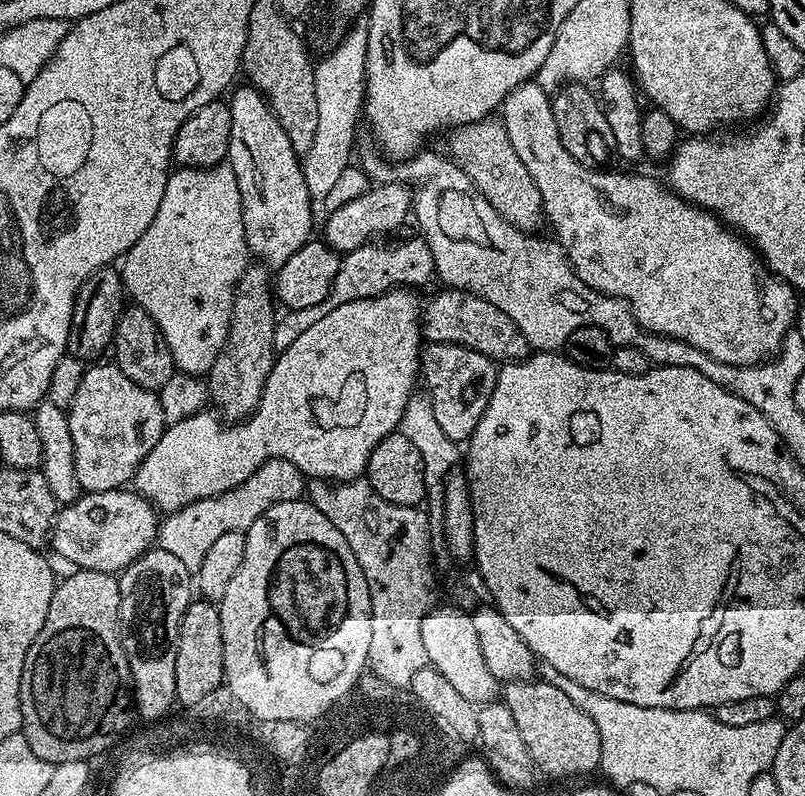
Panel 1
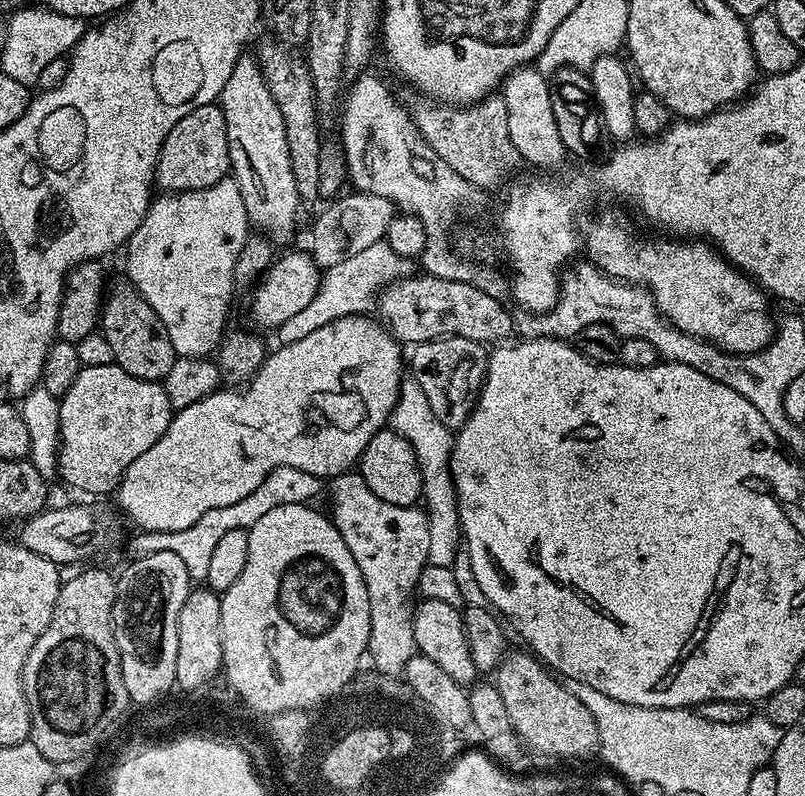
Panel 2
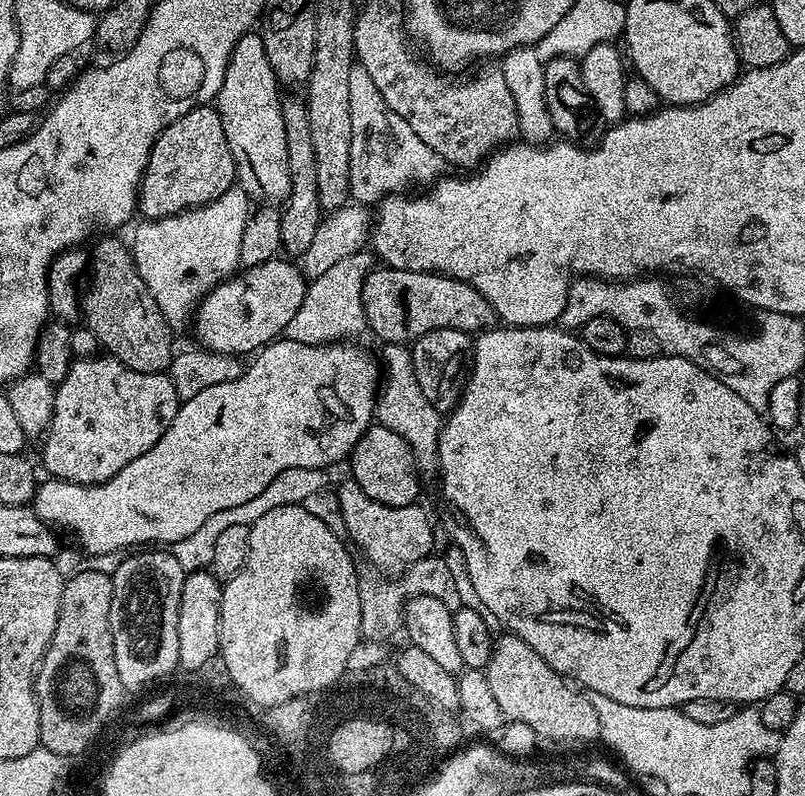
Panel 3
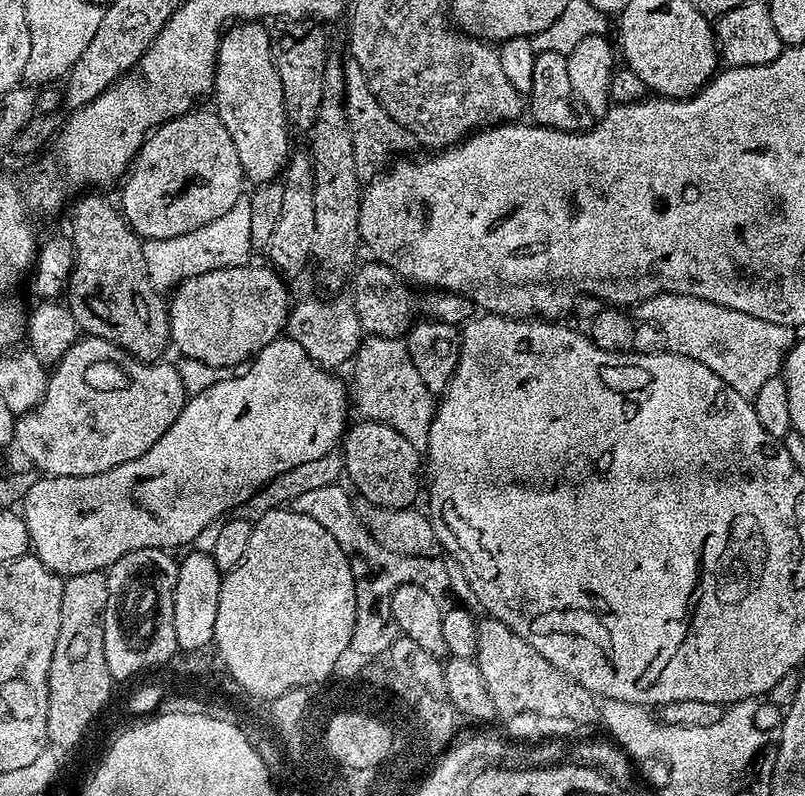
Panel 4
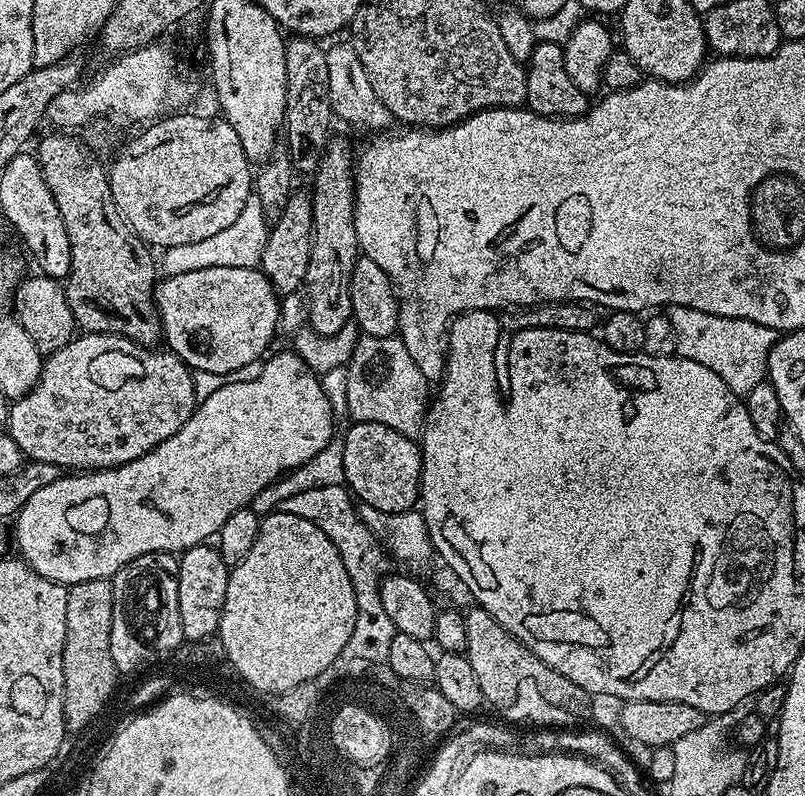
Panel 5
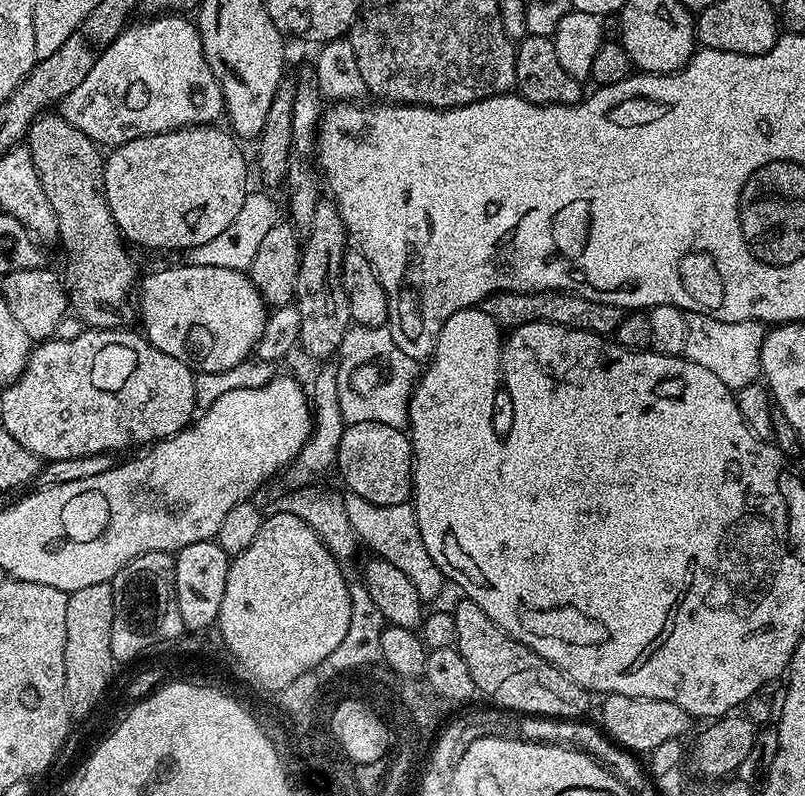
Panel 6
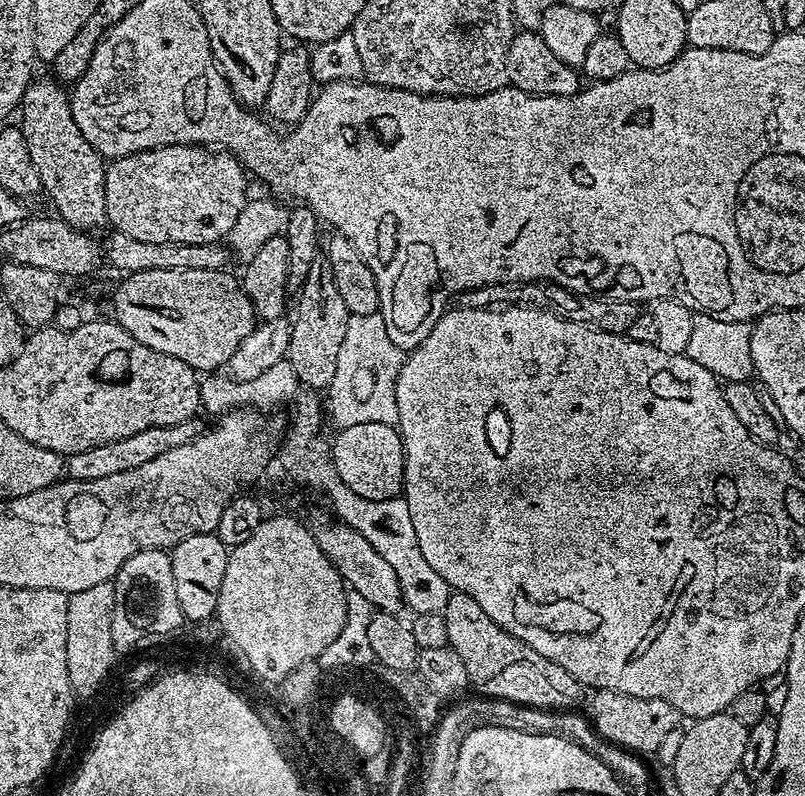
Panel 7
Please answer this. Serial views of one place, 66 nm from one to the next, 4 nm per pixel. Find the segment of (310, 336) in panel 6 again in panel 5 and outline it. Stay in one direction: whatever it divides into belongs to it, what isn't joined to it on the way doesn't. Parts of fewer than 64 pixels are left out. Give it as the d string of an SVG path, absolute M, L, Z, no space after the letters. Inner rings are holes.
M336 135L329 139L312 182L312 249L310 266L306 266L303 291L308 297L308 322L311 329L322 336L328 336L338 333L352 320L350 278L356 257L361 255L360 243L354 230L356 177L354 148L352 152L350 141Z

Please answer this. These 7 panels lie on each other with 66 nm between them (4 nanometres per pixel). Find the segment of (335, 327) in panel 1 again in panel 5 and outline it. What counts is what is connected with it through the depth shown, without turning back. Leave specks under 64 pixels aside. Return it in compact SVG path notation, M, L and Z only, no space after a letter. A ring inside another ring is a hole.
M287 350L280 352L277 356L269 355L264 360L264 369L258 378L250 378L246 382L234 382L229 379L221 383L210 394L210 398L199 401L192 412L191 418L182 425L166 442L162 442L154 450L150 450L142 458L138 458L129 464L119 464L117 468L101 468L99 470L88 470L83 474L64 474L58 482L50 482L50 486L45 486L43 490L38 490L38 494L30 497L30 502L22 506L22 510L16 513L14 523L14 544L20 547L19 555L25 564L30 565L39 576L50 578L54 582L71 586L78 582L90 582L91 580L107 580L115 576L117 570L126 566L134 558L142 558L142 554L151 552L171 552L182 554L195 544L203 544L215 537L220 531L222 522L230 518L239 508L246 508L251 505L252 500L268 484L275 483L285 473L292 469L301 467L308 460L316 455L331 442L333 436L333 421L330 402L324 393L325 385L316 376L317 373L309 368L306 361L296 352Z

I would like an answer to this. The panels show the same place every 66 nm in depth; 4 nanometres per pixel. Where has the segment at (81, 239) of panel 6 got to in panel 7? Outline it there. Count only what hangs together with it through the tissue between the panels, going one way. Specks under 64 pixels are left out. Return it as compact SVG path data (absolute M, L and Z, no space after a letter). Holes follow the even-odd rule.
M33 79L20 100L18 127L26 138L26 150L30 150L30 162L38 170L43 195L52 199L55 215L72 228L96 230L106 220L104 197L104 169L106 161L82 138L82 130L72 117L72 102L65 85L55 79Z

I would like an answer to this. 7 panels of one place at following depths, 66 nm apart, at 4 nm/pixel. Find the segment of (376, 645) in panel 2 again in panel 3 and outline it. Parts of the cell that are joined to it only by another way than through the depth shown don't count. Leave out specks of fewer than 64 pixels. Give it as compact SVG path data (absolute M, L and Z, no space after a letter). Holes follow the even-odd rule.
M351 478L345 480L336 488L345 533L350 534L373 567L384 574L399 574L422 557L431 555L434 532L427 514L420 508L421 505L386 506L375 502L368 494L363 493L356 480Z

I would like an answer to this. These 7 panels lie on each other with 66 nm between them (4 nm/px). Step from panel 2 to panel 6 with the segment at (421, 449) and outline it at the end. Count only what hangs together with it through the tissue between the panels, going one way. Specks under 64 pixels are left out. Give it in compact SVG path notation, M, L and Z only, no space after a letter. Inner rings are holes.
M353 323L342 338L338 351L340 369L334 384L338 388L345 425L358 422L382 422L403 429L408 424L408 407L418 379L417 361L406 358L385 326L362 326Z

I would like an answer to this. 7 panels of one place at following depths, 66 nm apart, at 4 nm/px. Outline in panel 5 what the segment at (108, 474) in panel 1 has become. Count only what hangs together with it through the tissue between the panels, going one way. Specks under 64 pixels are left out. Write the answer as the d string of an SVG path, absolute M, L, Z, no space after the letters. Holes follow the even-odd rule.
M89 332L80 334L73 338L68 345L62 346L56 353L50 353L44 361L44 369L40 375L39 382L21 400L11 401L8 409L7 435L12 437L12 441L20 447L21 453L28 460L38 462L50 462L62 470L99 470L101 468L117 468L119 464L129 464L138 458L142 458L150 450L154 450L166 438L170 438L182 427L192 416L193 410L197 406L196 395L194 394L194 382L192 381L194 372L187 364L183 364L177 356L172 355L167 350L153 350L143 344L135 344L133 340L127 340L121 336L111 336L101 332Z

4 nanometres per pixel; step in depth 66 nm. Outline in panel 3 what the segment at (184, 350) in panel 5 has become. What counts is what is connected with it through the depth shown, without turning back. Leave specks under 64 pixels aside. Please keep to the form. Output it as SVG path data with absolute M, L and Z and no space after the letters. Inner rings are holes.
M280 259L267 260L243 274L220 281L200 301L194 312L194 324L196 322L196 340L205 348L205 353L244 358L240 356L259 352L283 333L290 318L302 306L309 281L291 259Z

